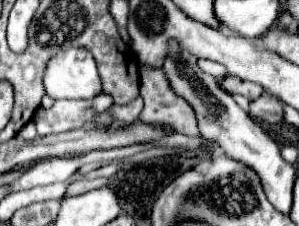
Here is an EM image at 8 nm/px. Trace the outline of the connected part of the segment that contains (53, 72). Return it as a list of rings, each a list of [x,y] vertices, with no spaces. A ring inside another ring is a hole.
[[[73,48],[55,54],[45,66],[43,86],[47,96],[53,100],[87,100],[101,94],[97,64],[85,48]]]

